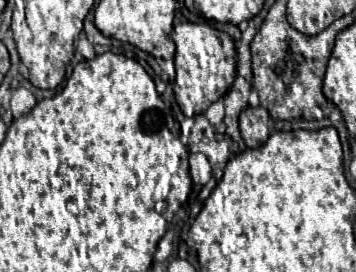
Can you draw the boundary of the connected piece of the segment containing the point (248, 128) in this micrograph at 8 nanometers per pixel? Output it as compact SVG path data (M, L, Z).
M248 106L242 110L240 134L248 148L258 148L268 140L268 136L270 136L268 122L270 122L270 114L262 106L256 106L256 108Z

